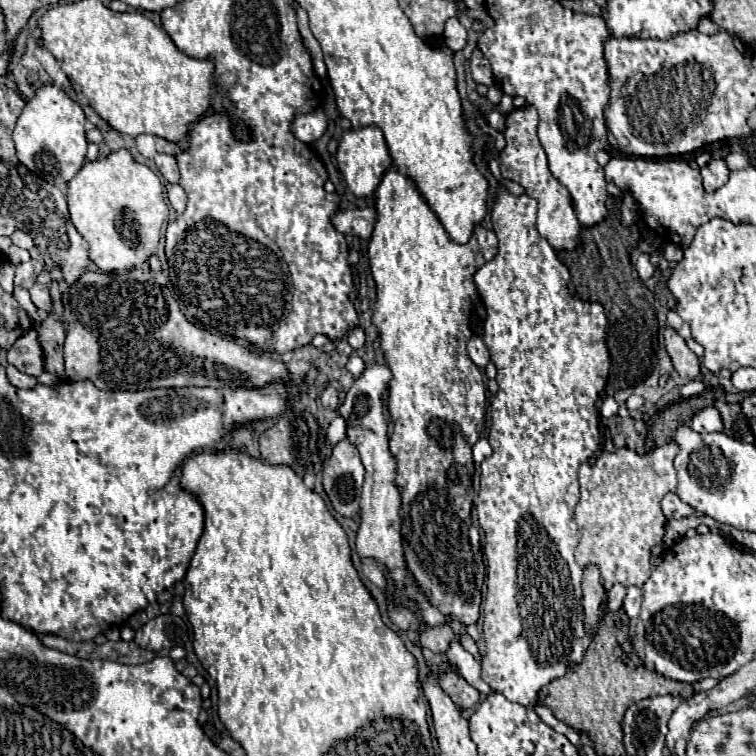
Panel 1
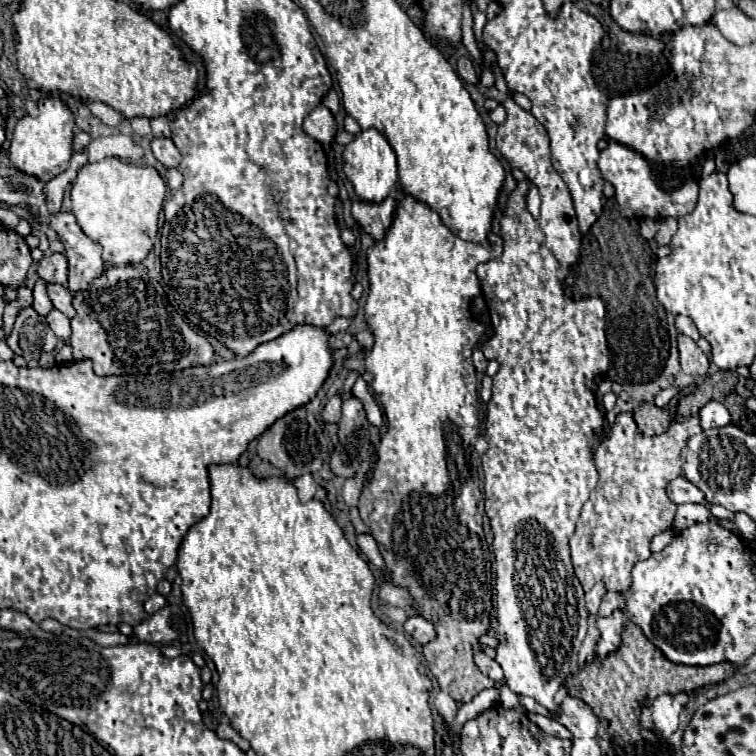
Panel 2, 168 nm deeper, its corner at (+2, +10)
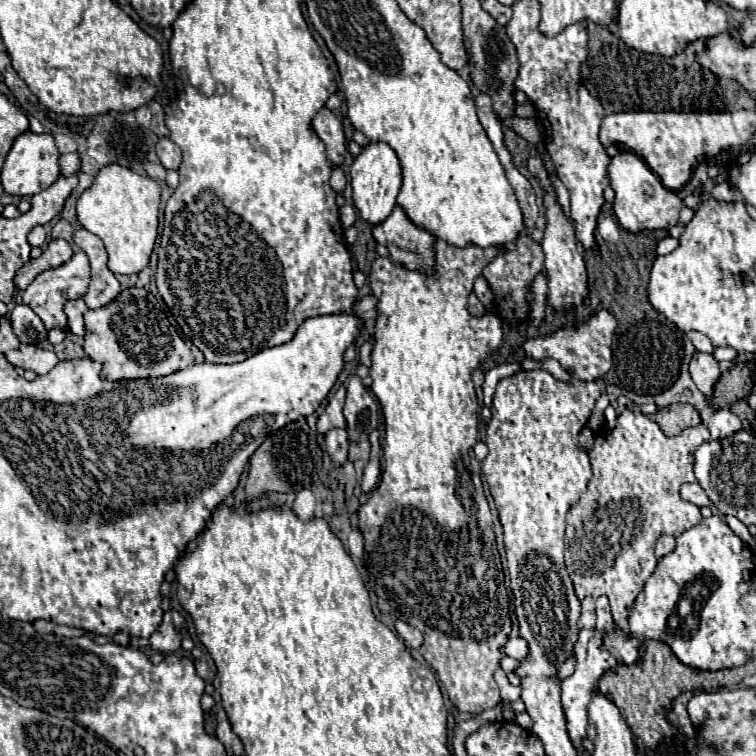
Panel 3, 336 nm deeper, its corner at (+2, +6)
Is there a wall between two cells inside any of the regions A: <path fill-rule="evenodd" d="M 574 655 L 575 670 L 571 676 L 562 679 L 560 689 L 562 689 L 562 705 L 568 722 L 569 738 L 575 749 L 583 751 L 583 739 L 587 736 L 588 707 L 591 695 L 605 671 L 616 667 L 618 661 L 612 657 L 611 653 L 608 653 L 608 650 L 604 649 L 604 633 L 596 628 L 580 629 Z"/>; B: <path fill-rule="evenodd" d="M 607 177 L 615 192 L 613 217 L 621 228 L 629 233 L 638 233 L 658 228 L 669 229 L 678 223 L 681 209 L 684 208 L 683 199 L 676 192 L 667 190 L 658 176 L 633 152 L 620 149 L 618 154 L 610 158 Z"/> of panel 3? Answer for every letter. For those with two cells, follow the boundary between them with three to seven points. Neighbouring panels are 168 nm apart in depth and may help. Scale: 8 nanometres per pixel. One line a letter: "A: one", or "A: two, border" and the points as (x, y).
A: one
B: one

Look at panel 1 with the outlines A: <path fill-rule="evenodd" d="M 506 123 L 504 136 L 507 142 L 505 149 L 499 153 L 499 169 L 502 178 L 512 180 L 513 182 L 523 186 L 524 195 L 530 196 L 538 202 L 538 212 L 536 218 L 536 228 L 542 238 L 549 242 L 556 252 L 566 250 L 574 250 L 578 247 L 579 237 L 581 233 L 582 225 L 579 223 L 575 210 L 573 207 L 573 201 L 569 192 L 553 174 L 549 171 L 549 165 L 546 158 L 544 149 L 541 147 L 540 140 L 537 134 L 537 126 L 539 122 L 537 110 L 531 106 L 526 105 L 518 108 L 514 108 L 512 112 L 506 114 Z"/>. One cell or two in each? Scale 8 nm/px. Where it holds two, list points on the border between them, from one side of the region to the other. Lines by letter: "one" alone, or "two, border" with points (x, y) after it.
A: one

